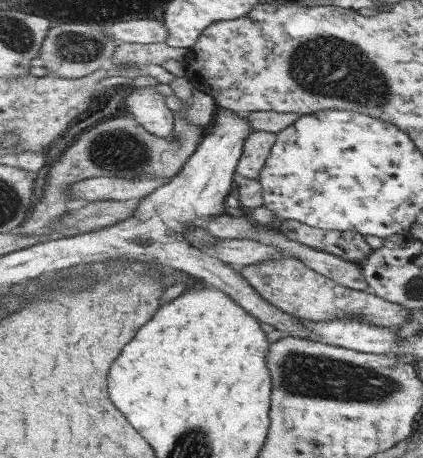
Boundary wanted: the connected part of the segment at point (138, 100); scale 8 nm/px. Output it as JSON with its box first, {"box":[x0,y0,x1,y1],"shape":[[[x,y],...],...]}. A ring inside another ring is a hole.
{"box":[123,86,175,140],"shape":[[[150,86],[133,90],[128,87],[123,94],[126,108],[142,127],[158,137],[175,140],[175,113],[168,107],[166,95],[150,89]]]}

